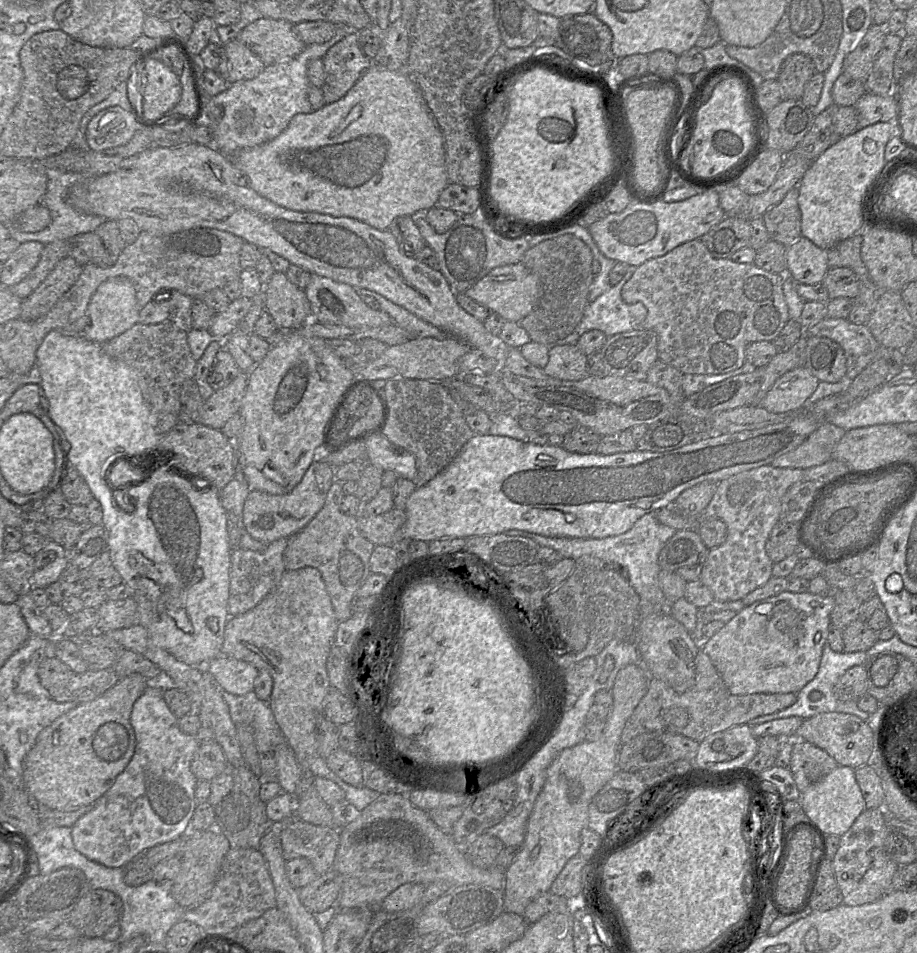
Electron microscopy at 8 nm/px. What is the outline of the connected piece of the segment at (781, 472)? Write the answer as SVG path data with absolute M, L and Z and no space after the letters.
M764 465L753 468L716 484L715 492L700 515L683 517L672 507L655 512L657 520L675 530L697 529L702 520L719 518L727 526L726 540L708 550L700 580L719 601L742 600L772 577L773 562L767 555L765 543L775 524L780 521L781 499L790 486L804 479L804 470Z

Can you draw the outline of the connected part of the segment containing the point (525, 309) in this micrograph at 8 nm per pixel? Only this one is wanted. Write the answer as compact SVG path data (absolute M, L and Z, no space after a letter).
M517 262L492 269L464 294L486 307L490 312L499 314L506 321L519 323L538 305L541 297L541 284L537 276L522 262Z

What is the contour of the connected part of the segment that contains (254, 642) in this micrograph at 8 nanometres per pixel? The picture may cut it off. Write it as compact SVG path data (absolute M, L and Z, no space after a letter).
M304 567L286 570L279 584L253 609L229 618L221 649L222 656L248 662L266 670L273 678L269 705L286 742L293 749L301 768L296 797L296 816L302 820L335 827L330 809L314 785L311 760L318 756L317 717L331 689L327 659L334 644L339 621L319 570Z

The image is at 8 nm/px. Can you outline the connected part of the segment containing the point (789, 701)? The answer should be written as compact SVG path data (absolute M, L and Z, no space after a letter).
M700 649L695 658L695 683L685 692L677 692L662 680L650 677L646 694L625 723L621 743L626 744L637 735L652 731L677 733L700 743L716 732L783 710L791 706L796 698L796 692L741 695L730 693L709 656Z

